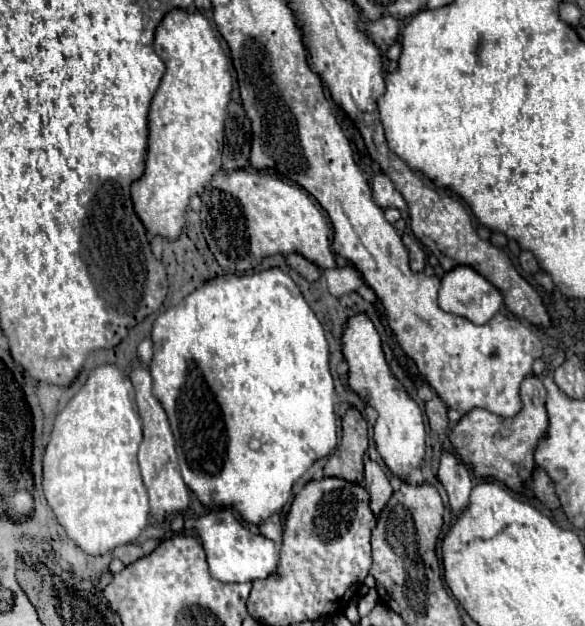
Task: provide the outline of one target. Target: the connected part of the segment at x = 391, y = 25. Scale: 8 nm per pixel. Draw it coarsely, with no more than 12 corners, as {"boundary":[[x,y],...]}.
{"boundary":[[399,21],[367,23],[371,41],[385,53],[399,37]]}

